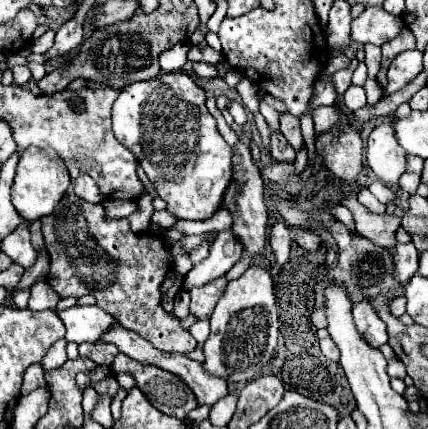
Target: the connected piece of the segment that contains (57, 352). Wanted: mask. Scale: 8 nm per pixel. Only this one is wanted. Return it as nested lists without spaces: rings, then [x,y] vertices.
[[[59,339],[49,351],[47,351],[47,355],[43,357],[43,367],[45,367],[45,371],[51,371],[51,369],[55,369],[55,367],[60,367],[65,363],[68,359],[67,352],[67,339]]]

